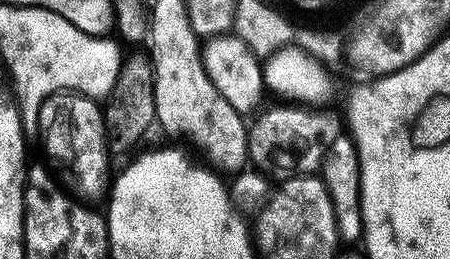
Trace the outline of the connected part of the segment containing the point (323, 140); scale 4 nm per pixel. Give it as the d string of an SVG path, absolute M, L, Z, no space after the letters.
M304 106L292 107L296 108L272 108L269 112L261 111L255 117L257 120L253 124L251 121L248 128L249 161L265 177L277 176L277 181L280 182L293 180L295 176L319 173L328 147L342 132L341 121L339 124L330 116L319 116L316 110L309 110Z

